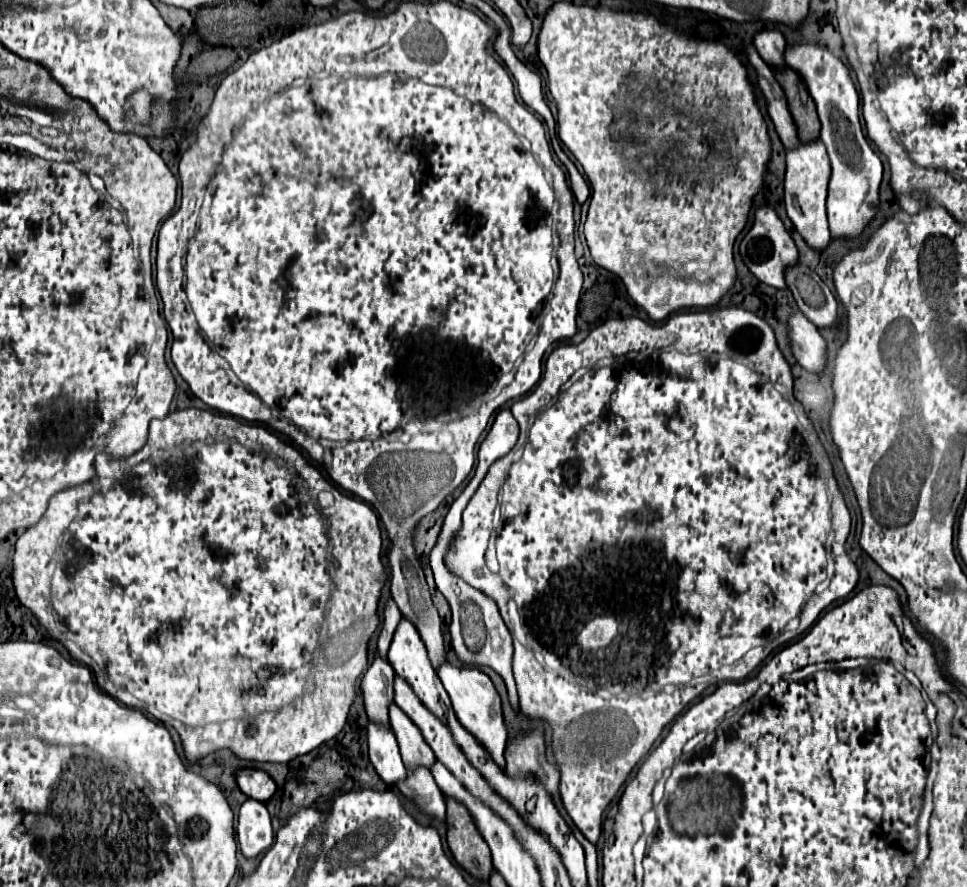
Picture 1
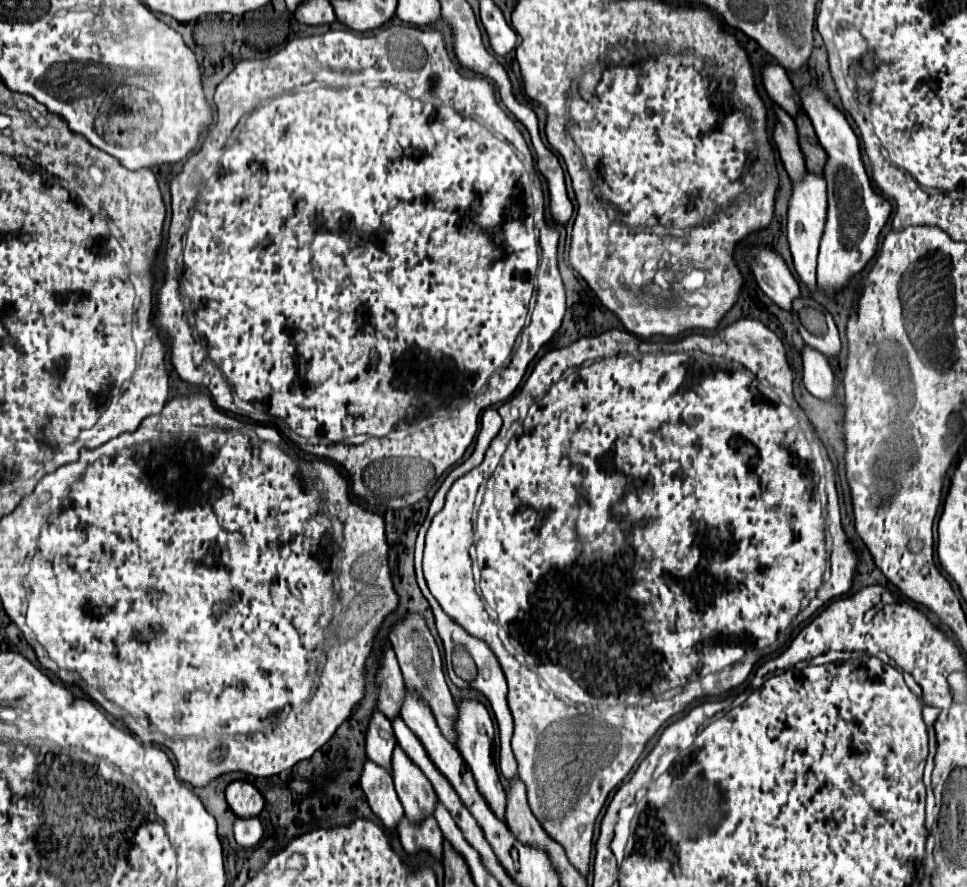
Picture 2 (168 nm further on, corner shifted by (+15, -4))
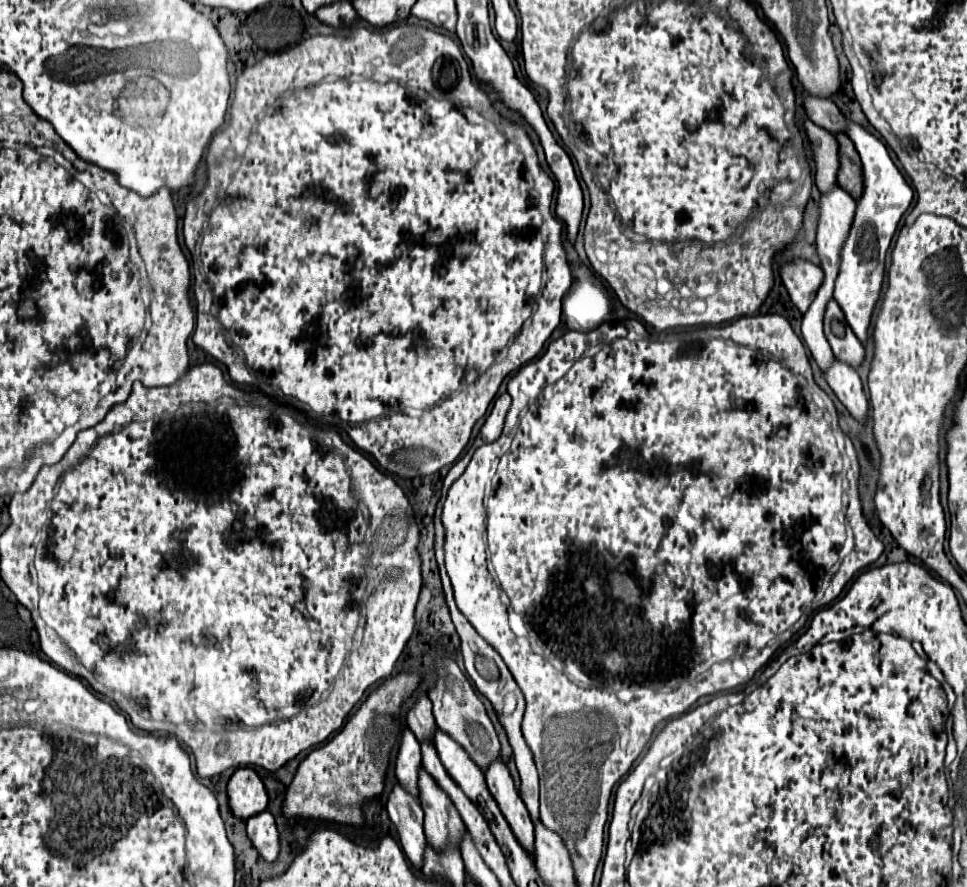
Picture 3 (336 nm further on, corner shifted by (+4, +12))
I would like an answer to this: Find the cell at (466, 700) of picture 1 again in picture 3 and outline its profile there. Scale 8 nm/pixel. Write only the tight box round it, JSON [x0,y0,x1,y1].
[486,760,534,858]

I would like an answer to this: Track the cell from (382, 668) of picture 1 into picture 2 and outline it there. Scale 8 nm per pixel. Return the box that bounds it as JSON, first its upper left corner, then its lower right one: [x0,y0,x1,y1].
[365,710,397,770]

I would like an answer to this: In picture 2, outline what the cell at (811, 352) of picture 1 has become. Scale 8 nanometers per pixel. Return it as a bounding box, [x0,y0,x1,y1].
[801,344,835,400]

